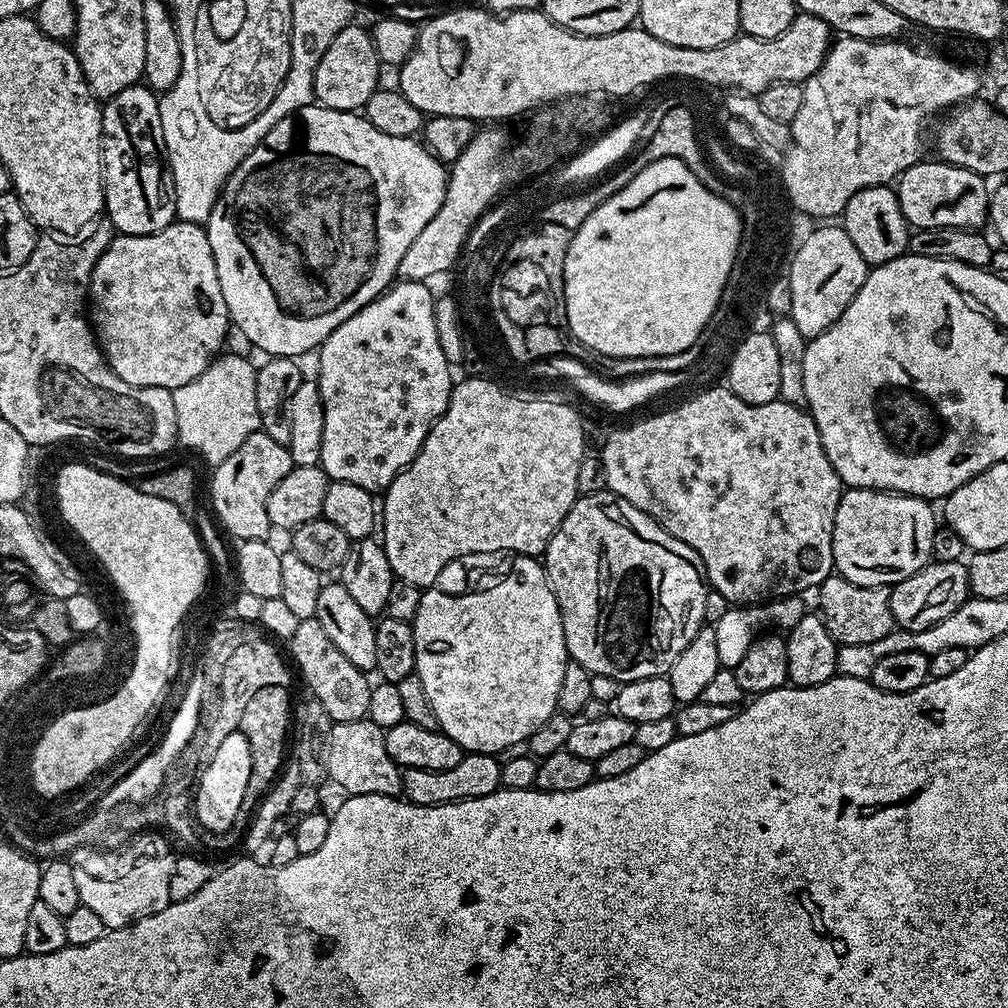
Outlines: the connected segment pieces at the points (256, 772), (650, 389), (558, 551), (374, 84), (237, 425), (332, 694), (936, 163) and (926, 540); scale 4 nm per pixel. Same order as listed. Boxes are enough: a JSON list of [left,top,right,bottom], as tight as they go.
[[204,685,294,852],[528,356,690,412],[542,490,710,683],[312,22,382,112],[171,358,260,466],[290,619,372,724],[894,159,990,229],[832,488,938,588]]

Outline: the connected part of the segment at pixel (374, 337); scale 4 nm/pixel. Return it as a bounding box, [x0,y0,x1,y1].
[318,280,454,493]

